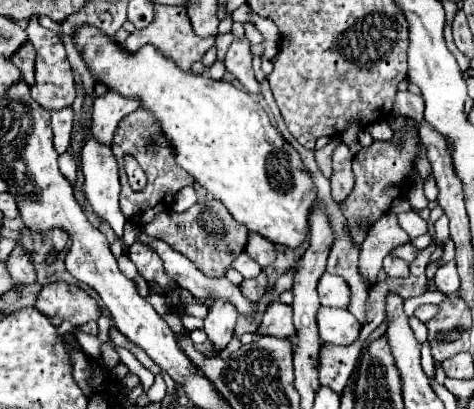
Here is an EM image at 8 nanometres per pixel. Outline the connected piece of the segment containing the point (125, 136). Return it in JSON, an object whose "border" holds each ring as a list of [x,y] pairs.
{"border":[[[136,109],[118,123],[118,133],[114,135],[112,153],[118,163],[122,163],[124,153],[132,153],[138,159],[144,173],[148,175],[146,187],[142,191],[134,191],[132,187],[128,187],[124,167],[120,165],[120,185],[122,185],[120,209],[128,221],[134,221],[138,225],[150,223],[158,211],[170,211],[172,209],[170,203],[174,201],[174,195],[182,187],[194,183],[194,177],[190,177],[182,167],[174,165],[174,161],[170,161],[170,145],[166,145],[166,139],[162,137],[162,133],[158,133],[158,125],[154,125],[154,119],[150,119],[150,115],[144,109]]]}

